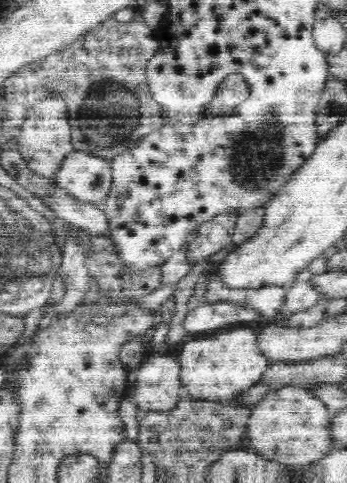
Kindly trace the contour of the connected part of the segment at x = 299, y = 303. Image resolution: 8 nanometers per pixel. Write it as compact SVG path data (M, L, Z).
M295 281L287 287L283 302L276 308L273 318L268 320L271 320L271 322L277 318L287 320L296 312L313 304L319 297L323 297L323 294L315 292L309 286L309 282Z

